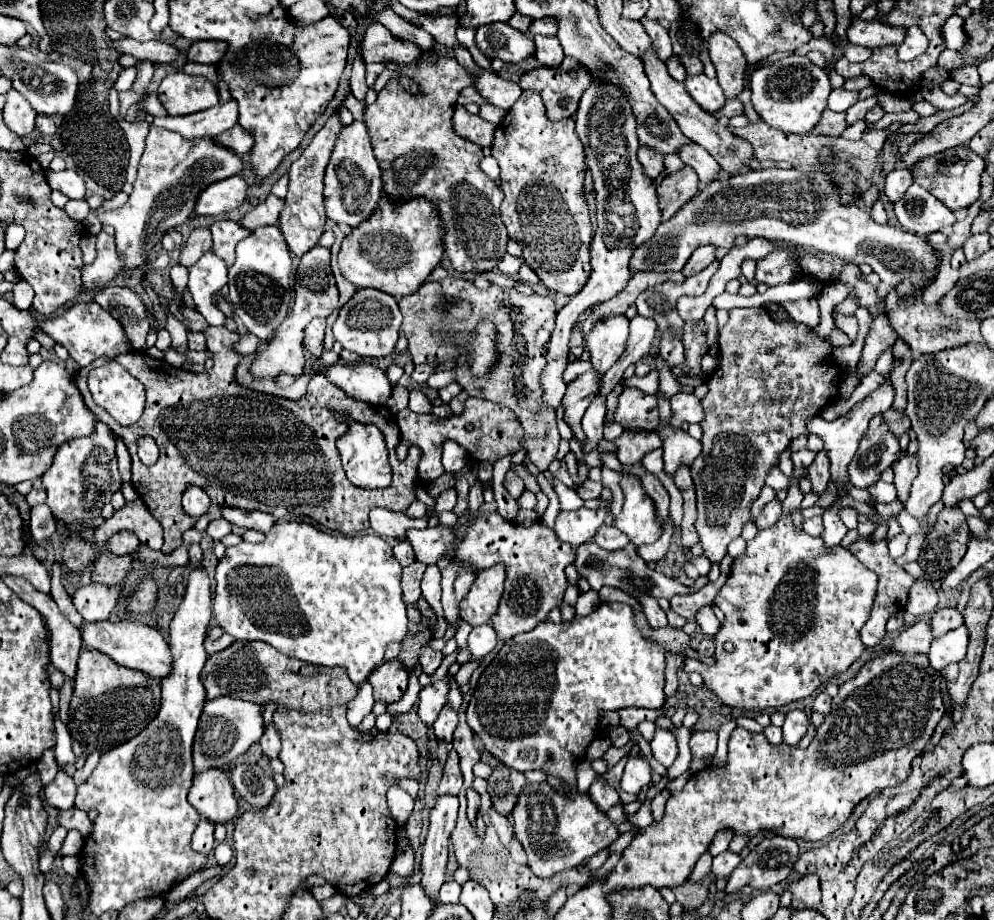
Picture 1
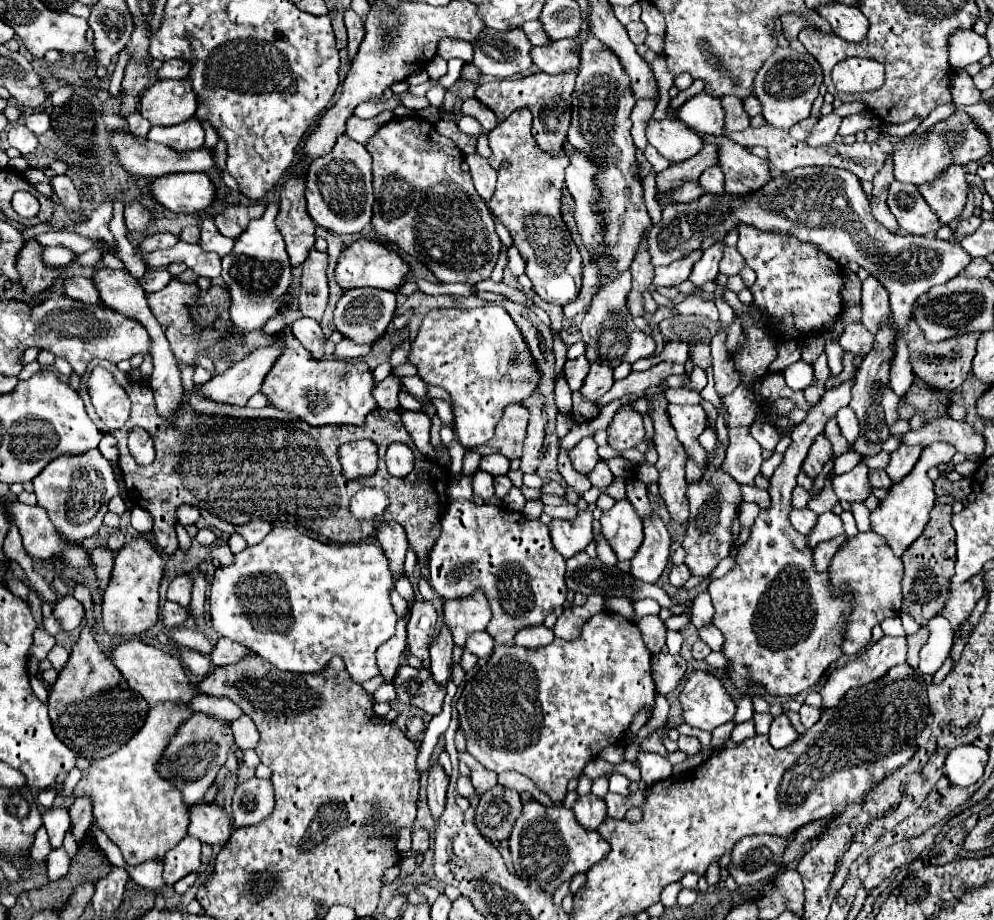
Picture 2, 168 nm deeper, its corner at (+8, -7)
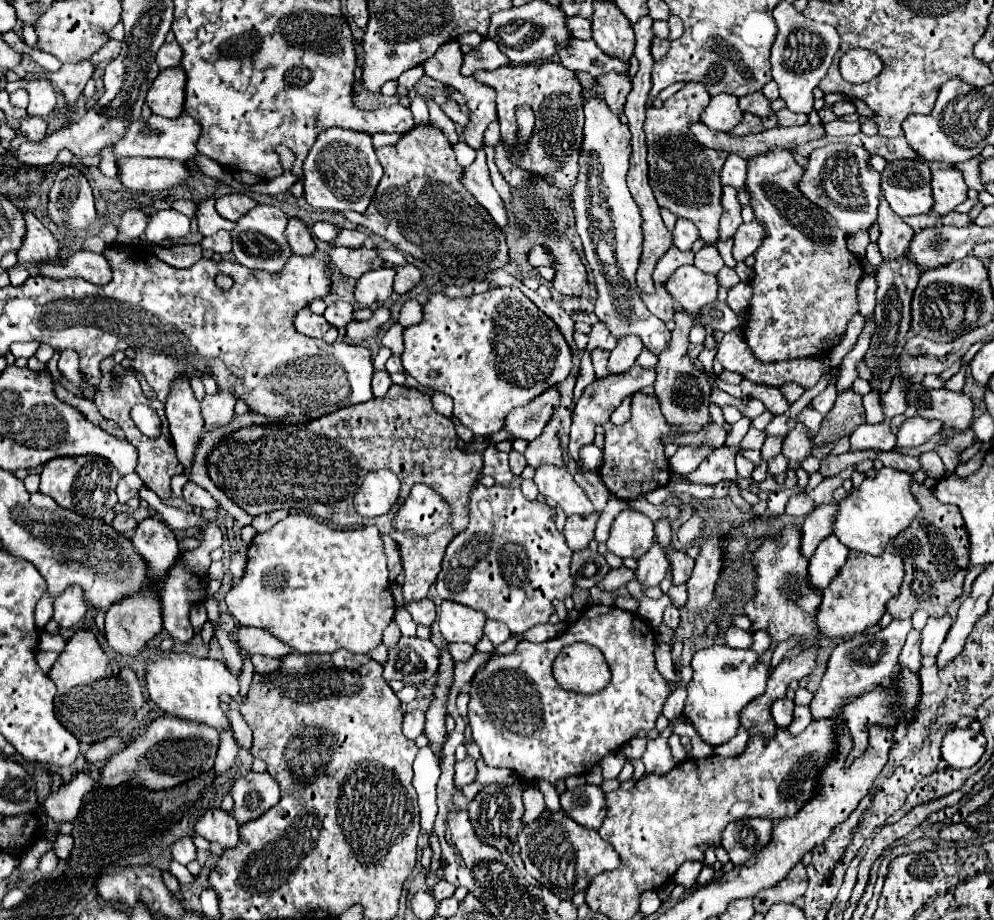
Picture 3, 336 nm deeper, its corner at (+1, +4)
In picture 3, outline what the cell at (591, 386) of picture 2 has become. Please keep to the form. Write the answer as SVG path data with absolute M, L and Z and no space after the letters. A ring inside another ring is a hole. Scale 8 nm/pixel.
M628 336L624 340L620 340L616 344L616 348L610 352L610 358L608 358L608 370L610 374L620 374L620 372L626 372L638 358L638 354L642 352L642 344L640 340L636 340L636 336Z

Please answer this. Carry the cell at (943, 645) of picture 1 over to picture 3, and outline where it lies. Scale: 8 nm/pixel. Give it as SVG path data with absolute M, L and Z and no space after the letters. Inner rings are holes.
M944 614L938 618L928 618L924 630L922 630L922 654L936 658L940 652L940 646L946 640L948 630L952 628L952 616Z

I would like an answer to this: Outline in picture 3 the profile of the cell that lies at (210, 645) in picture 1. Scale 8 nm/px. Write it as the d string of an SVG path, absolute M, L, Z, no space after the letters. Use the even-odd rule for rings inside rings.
M240 626L236 632L236 642L248 656L262 654L270 658L282 658L288 654L288 648L284 648L284 644L280 644L274 636L268 636L268 632L260 632L258 628Z

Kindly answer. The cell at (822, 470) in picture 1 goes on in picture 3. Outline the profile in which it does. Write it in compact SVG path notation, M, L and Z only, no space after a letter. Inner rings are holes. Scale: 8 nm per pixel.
M852 390L838 394L834 408L824 416L818 434L812 438L814 446L834 444L844 436L850 436L864 422L862 398Z

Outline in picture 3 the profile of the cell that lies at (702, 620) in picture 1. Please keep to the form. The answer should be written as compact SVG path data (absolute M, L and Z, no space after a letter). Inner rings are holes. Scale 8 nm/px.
M728 626L724 630L724 640L730 648L750 648L752 644L752 634L738 628L738 626Z

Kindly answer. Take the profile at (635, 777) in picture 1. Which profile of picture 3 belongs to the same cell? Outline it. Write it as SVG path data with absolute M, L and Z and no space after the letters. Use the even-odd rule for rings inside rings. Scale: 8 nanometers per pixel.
M620 750L604 756L604 760L600 762L604 778L608 778L608 780L610 780L610 778L618 778L620 770L624 768L624 764L626 764L626 756L624 756Z

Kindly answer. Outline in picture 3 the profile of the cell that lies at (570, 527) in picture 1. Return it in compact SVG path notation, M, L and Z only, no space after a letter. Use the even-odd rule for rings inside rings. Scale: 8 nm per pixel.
M592 512L588 516L568 516L564 526L564 536L572 550L588 548L590 540L594 538L594 528L598 518L600 518L598 512Z

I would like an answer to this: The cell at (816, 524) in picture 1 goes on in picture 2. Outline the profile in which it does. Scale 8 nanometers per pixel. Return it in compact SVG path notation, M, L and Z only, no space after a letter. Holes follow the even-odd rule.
M793 507L793 511L789 513L789 521L801 535L809 535L813 525L817 523L817 515L813 511L809 511L807 507L803 507L803 509Z

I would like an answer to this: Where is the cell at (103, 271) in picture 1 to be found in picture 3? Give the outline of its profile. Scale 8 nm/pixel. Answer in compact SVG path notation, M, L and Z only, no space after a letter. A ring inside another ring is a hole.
M216 232L214 236L210 236L210 238L204 238L202 242L202 248L204 250L212 250L214 254L228 254L230 252L230 248L232 248L232 244L230 244L230 234L228 232Z

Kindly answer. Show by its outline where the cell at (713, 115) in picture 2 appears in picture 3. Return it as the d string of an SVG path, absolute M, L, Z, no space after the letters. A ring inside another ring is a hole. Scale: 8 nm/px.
M728 94L712 96L710 104L702 110L700 120L712 130L722 130L722 132L732 130L742 120L742 114L738 108L738 98L728 96Z

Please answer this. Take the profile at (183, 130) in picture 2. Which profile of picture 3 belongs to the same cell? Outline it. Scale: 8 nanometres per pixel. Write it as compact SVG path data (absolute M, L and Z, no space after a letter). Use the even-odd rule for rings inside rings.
M188 114L178 116L176 120L162 118L162 116L150 116L148 120L140 118L134 124L130 124L126 136L114 146L114 158L130 158L130 156L162 156L162 158L176 158L176 160L192 160L198 154L196 142L200 138L200 124Z

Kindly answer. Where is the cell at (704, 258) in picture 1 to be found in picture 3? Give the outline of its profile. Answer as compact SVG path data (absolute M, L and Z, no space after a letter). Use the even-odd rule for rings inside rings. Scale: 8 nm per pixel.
M672 246L656 264L656 270L652 274L654 282L658 284L664 284L680 266L686 266L686 264L694 264L694 252L692 250L678 250L676 246Z

